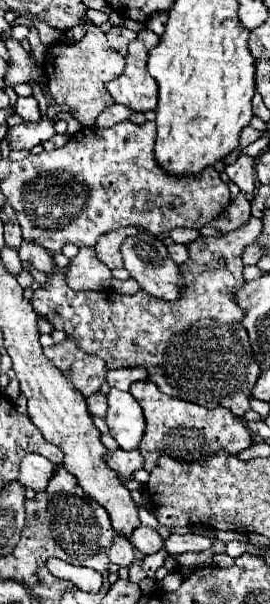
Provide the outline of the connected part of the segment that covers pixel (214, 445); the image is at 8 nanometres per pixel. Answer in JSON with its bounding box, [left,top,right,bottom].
[130,380,252,472]

